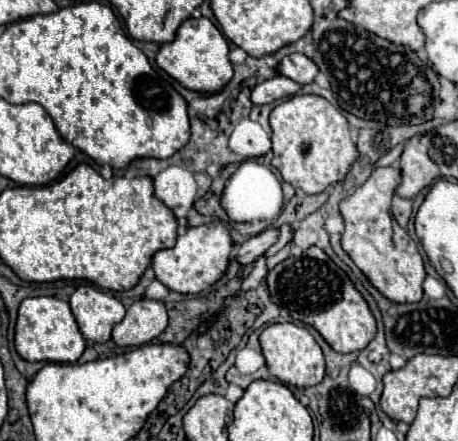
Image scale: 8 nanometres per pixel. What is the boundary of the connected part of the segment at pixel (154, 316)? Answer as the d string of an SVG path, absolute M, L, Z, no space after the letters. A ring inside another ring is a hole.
M141 298L133 302L125 318L113 328L113 342L117 346L141 346L157 338L167 328L167 310L163 302Z

